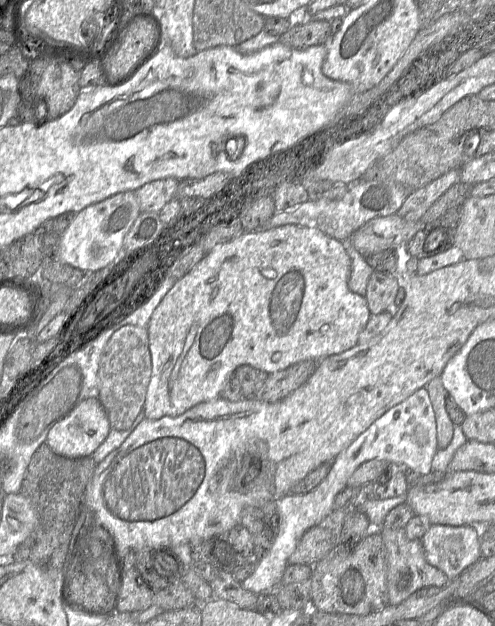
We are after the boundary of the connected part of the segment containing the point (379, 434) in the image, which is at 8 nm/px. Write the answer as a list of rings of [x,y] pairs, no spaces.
[[[420,388],[374,421],[369,428],[361,433],[347,448],[328,463],[329,471],[327,476],[317,487],[305,493],[289,492],[277,500],[279,522],[274,543],[272,547],[258,559],[254,572],[248,578],[240,582],[242,587],[260,595],[274,590],[281,583],[282,576],[288,565],[288,560],[295,551],[304,533],[313,526],[325,523],[325,520],[332,511],[332,505],[336,495],[346,487],[347,480],[361,464],[369,460],[380,459],[401,465],[403,468],[408,468],[415,473],[426,475],[431,471],[437,471],[433,466],[434,458],[438,452],[445,448],[447,447],[442,447],[437,439],[436,417],[428,391],[426,388]]]

